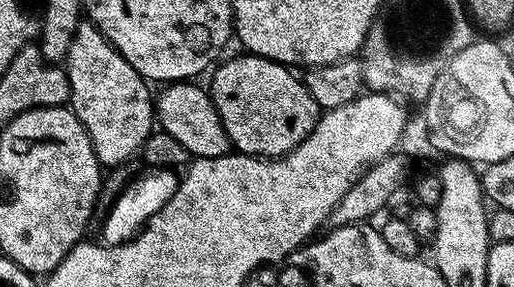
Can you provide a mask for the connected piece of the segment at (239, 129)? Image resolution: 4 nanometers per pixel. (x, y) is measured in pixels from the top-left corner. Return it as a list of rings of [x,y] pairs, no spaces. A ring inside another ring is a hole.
[[[241,56],[234,57],[231,61],[223,60],[213,70],[214,78],[211,79],[210,85],[208,84],[210,98],[214,100],[216,111],[224,123],[224,131],[228,135],[231,146],[243,155],[267,159],[284,157],[314,130],[320,116],[319,107],[307,91],[305,84],[299,78],[297,81],[290,74],[293,72],[287,66],[263,57]]]

